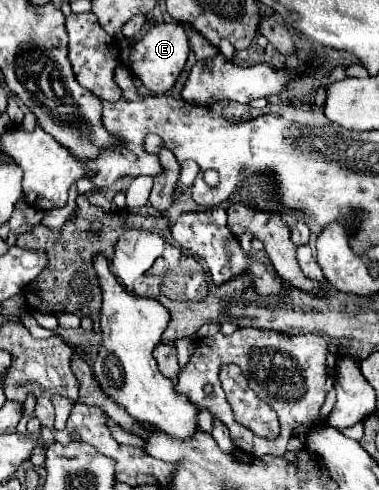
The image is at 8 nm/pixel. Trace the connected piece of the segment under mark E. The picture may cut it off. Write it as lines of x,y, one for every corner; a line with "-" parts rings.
162,23
162,25
154,25
140,41
136,41
132,45
132,73
154,93
154,95
160,95
160,93
168,93
178,75
182,73
184,65
186,65
186,59
188,59
188,37
184,33
184,29
180,25
168,25
168,23

